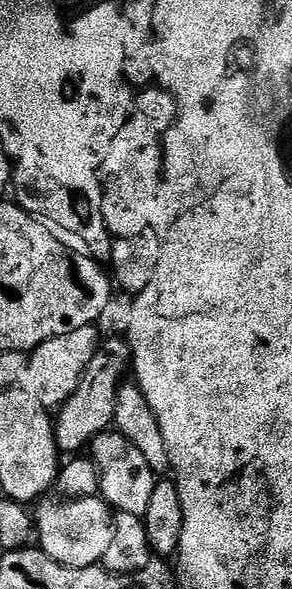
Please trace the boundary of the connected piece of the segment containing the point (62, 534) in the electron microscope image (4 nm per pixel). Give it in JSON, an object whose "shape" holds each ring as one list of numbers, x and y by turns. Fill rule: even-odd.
{"shape":[[102,496,76,497,38,502,39,510,33,513,33,529,37,534,38,548,43,550,49,559,74,569,89,569,98,566,103,560,105,547,111,542,113,513]]}

